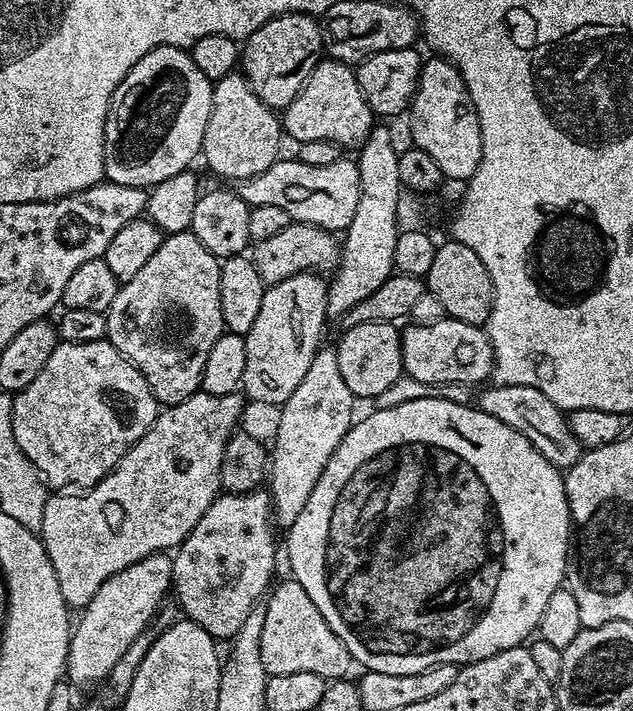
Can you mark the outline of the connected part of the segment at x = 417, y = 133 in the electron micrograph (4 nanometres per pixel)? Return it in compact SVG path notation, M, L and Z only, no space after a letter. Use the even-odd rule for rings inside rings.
M443 58L425 59L420 65L420 83L412 95L411 143L438 162L441 177L466 182L478 170L482 158L482 130L466 82L454 64Z

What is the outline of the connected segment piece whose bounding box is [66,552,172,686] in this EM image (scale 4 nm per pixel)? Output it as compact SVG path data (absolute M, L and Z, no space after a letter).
M155 552L152 556L142 558L126 570L118 570L102 586L98 586L98 594L90 598L90 602L85 604L79 613L80 621L75 621L68 637L68 663L66 665L66 676L71 683L77 686L84 684L96 684L105 681L109 674L118 666L118 658L133 645L134 640L140 634L149 629L149 625L156 619L157 613L165 603L164 595L169 595L172 588L172 556L163 552Z

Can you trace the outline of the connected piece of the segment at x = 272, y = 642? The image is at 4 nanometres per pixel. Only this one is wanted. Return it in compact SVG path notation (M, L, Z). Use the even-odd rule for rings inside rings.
M285 578L278 584L271 589L266 622L262 625L261 658L267 675L305 672L318 674L326 682L347 677L348 667L354 664L352 656L338 634L330 630L326 618L318 614L318 606L310 602L310 594L306 594L298 581L291 578Z

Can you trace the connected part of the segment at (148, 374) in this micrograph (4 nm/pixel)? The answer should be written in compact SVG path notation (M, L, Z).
M192 231L174 232L165 235L158 246L154 258L134 274L134 278L121 283L114 302L106 313L108 317L107 339L146 378L154 398L161 405L186 402L196 392L201 391L202 370L206 370L206 358L214 342L223 336L226 329L222 318L222 302L218 282L221 261Z

